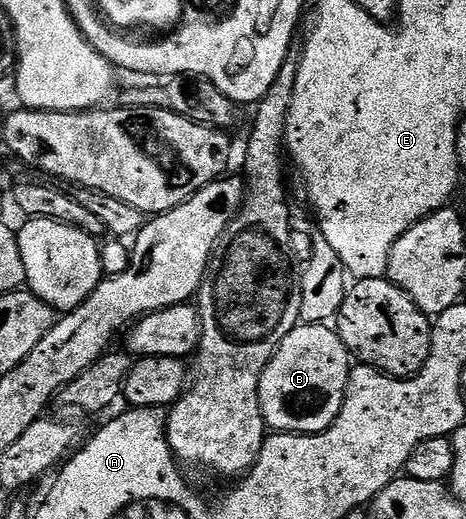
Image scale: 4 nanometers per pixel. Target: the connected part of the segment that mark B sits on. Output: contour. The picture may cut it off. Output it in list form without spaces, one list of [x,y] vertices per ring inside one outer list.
[[[298,323],[269,359],[259,382],[259,406],[274,433],[312,434],[327,430],[343,406],[351,357],[329,324]]]

